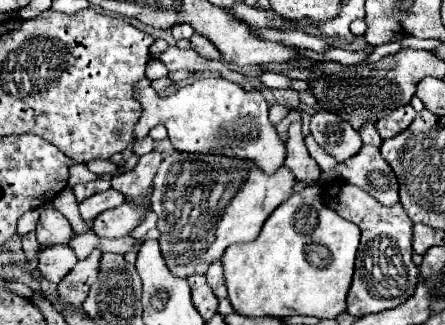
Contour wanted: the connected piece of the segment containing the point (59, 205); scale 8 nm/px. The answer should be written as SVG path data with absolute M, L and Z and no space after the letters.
M62 192L62 194L58 194L58 196L52 200L52 204L54 204L56 210L60 210L60 212L68 218L68 222L72 224L72 230L74 230L76 234L90 232L90 228L84 228L82 218L78 218L78 202L76 202L76 198L72 196L72 192Z

